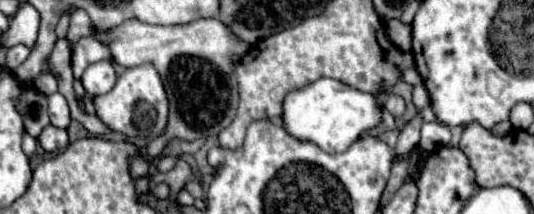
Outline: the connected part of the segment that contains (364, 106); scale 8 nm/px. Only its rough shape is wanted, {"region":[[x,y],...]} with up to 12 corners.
{"region":[[320,78],[290,90],[282,126],[328,154],[380,122],[374,94]]}

